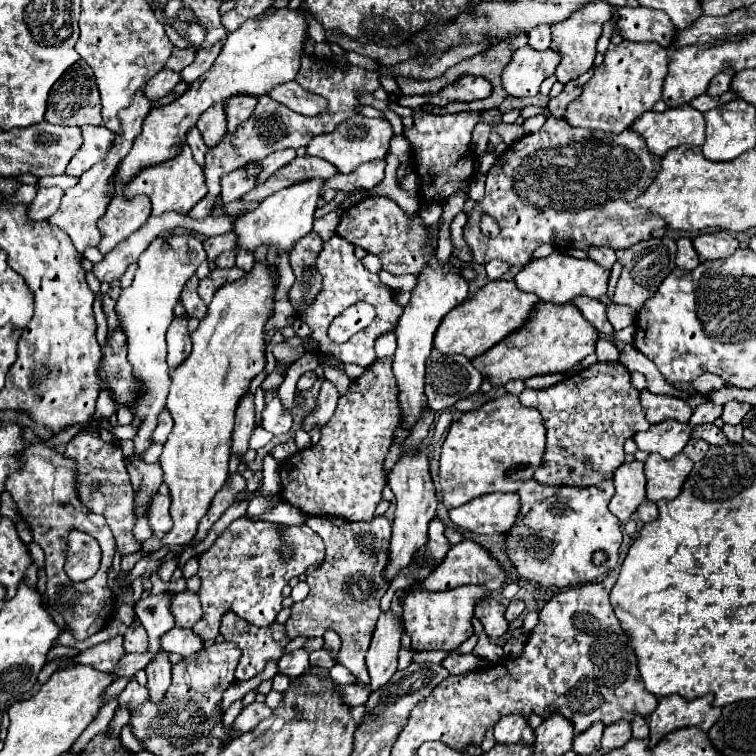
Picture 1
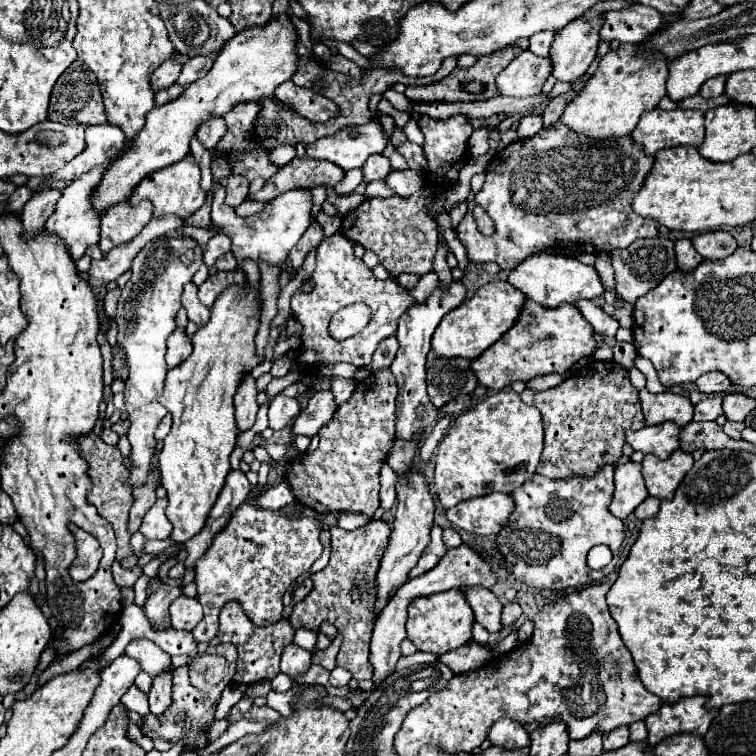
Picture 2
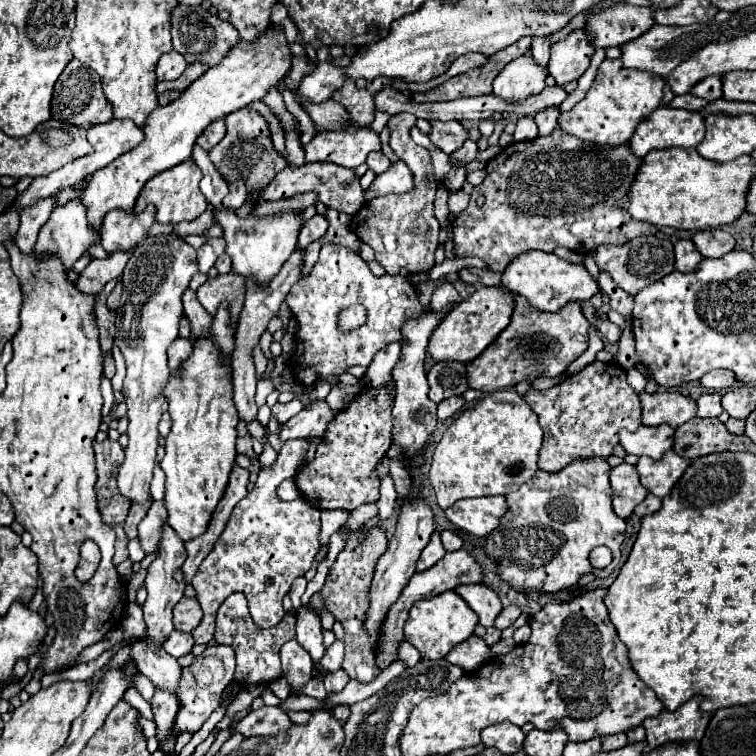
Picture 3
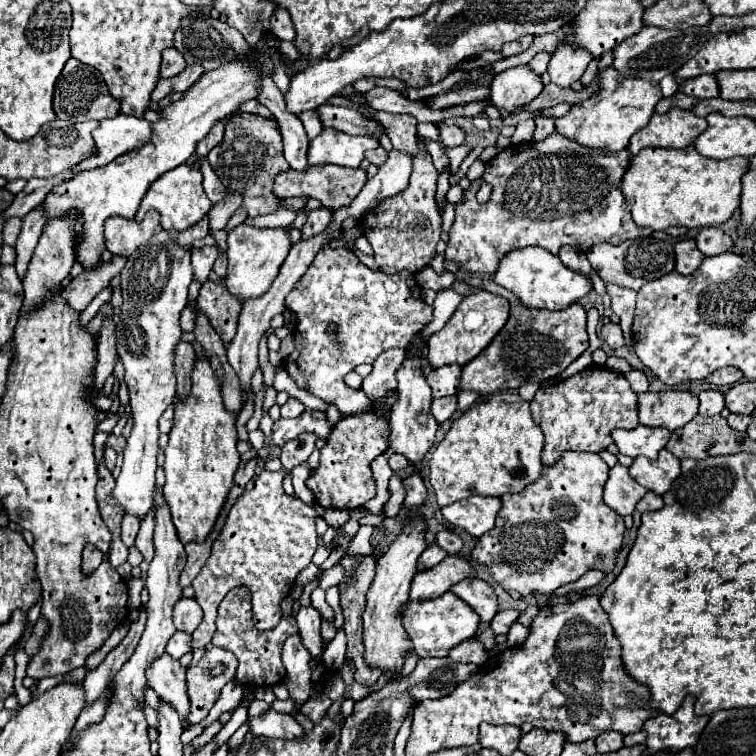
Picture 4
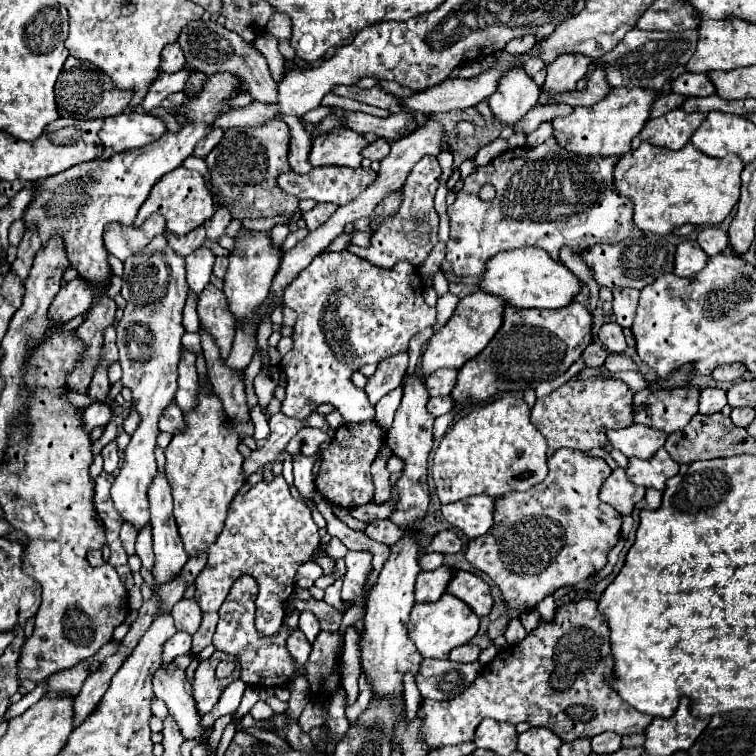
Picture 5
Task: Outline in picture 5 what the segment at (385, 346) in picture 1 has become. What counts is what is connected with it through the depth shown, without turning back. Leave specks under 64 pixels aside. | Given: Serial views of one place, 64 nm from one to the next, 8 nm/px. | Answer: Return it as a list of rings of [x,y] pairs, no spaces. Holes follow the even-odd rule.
[[[400,352],[392,358],[384,360],[384,364],[378,364],[376,374],[370,376],[368,384],[364,386],[364,390],[370,392],[372,406],[376,406],[376,402],[380,398],[384,398],[388,392],[392,392],[394,388],[398,388],[402,384],[406,368],[408,368],[408,354],[406,352]]]

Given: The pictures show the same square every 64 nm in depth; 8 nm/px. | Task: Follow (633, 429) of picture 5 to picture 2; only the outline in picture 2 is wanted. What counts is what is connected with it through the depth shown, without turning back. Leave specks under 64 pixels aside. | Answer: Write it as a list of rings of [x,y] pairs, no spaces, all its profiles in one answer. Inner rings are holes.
[[[664,422],[658,426],[644,426],[642,430],[628,430],[626,432],[626,444],[632,446],[634,452],[642,454],[654,454],[660,460],[666,460],[672,450],[678,448],[678,434],[680,426],[672,422]]]

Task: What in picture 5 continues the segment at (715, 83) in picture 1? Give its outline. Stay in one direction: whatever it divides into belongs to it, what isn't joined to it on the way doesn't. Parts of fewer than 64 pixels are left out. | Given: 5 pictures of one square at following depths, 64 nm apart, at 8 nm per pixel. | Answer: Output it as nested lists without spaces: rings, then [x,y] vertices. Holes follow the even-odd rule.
[[[684,72],[678,78],[674,78],[670,82],[670,86],[672,86],[670,92],[682,94],[682,96],[710,96],[710,94],[714,94],[714,86],[706,74]]]

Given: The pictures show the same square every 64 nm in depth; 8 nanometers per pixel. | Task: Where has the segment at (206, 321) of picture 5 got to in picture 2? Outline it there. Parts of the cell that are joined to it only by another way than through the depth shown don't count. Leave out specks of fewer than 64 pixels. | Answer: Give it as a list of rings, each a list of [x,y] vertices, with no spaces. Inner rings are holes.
[[[236,268],[232,272],[216,272],[212,276],[208,276],[208,280],[198,288],[198,298],[202,304],[206,304],[208,308],[212,308],[214,300],[230,286],[242,286],[246,284],[246,274],[244,270]]]

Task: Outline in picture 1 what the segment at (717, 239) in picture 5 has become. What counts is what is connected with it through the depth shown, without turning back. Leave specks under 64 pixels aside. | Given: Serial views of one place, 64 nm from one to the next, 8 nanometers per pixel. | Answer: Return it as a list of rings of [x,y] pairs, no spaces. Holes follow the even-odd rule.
[[[724,230],[712,232],[712,234],[700,234],[692,240],[692,244],[702,260],[728,258],[728,254],[732,254],[738,248],[738,240],[734,240],[732,234]]]

